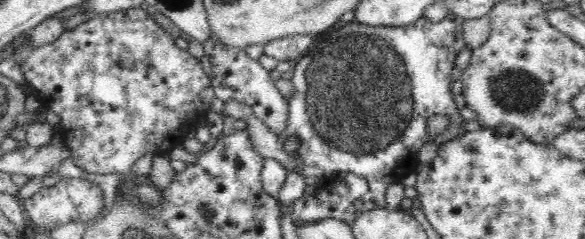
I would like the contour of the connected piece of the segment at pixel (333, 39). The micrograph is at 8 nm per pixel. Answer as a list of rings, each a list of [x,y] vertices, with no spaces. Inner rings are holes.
[[[422,16],[404,27],[368,27],[348,23],[340,31],[329,34],[329,30],[316,35],[316,45],[293,64],[291,81],[294,91],[286,97],[288,121],[280,138],[285,141],[294,135],[299,139],[300,147],[294,154],[299,164],[294,170],[304,174],[304,178],[316,176],[322,181],[336,173],[354,173],[364,177],[369,185],[368,191],[354,202],[358,213],[386,208],[386,189],[392,184],[402,183],[409,174],[416,172],[423,145],[435,140],[441,146],[467,132],[466,127],[462,127],[464,118],[460,116],[450,90],[452,67],[460,51],[467,47],[463,25],[456,25],[447,17],[432,22]],[[434,114],[446,115],[452,120],[452,125],[435,137],[427,130],[428,120]]]

